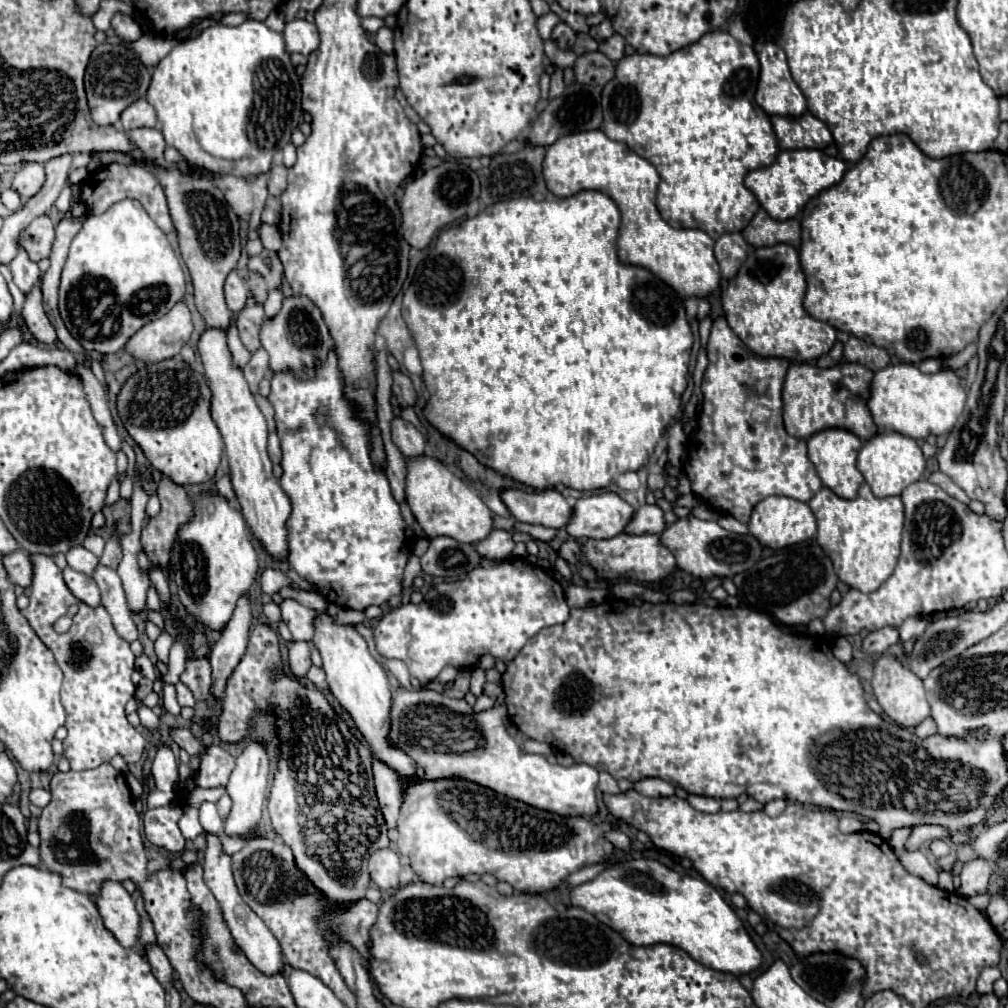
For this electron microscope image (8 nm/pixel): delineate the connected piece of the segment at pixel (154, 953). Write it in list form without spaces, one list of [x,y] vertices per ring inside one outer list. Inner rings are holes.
[[[148,944],[144,948],[144,954],[152,966],[152,974],[158,978],[158,982],[168,984],[174,978],[174,968],[170,964],[170,960],[166,958],[166,954],[162,952],[162,948],[158,944]]]

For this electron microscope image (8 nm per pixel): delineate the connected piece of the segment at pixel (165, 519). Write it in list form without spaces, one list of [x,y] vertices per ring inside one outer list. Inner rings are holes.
[[[166,476],[158,482],[156,494],[158,494],[158,498],[160,498],[162,508],[160,508],[160,514],[154,516],[154,518],[150,518],[150,522],[142,528],[142,548],[144,548],[146,556],[148,556],[148,560],[150,560],[154,566],[158,566],[158,568],[164,572],[164,576],[168,578],[170,552],[172,552],[176,534],[178,534],[180,526],[184,526],[184,524],[188,524],[188,522],[192,520],[192,516],[194,516],[194,502],[192,502],[192,498],[188,496],[188,492],[186,492],[184,486],[174,484],[174,482],[172,482],[170,478],[166,478]]]

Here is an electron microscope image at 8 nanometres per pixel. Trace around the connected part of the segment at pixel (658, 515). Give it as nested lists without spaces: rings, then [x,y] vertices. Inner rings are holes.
[[[644,504],[634,512],[634,518],[626,526],[628,534],[662,534],[666,528],[664,512],[658,506]]]

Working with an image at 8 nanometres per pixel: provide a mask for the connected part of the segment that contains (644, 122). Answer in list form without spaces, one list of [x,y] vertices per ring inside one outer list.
[[[714,30],[710,34],[704,34],[698,42],[684,46],[682,50],[676,50],[670,56],[656,56],[656,54],[632,54],[632,56],[624,56],[618,66],[616,66],[616,76],[614,80],[610,80],[604,90],[602,90],[602,114],[604,114],[604,124],[602,130],[610,140],[618,140],[624,142],[632,152],[636,152],[638,156],[646,158],[660,174],[660,186],[658,186],[658,196],[656,196],[656,206],[658,212],[662,214],[662,218],[674,226],[674,228],[698,228],[704,230],[706,234],[710,234],[710,238],[720,238],[726,232],[742,232],[750,218],[758,212],[760,204],[754,198],[754,194],[744,186],[744,176],[750,170],[758,170],[762,166],[770,166],[770,162],[774,162],[776,154],[778,154],[778,144],[774,138],[774,130],[770,126],[770,118],[768,114],[764,114],[762,110],[758,112],[758,106],[754,102],[754,92],[756,92],[756,84],[758,84],[758,74],[760,74],[760,64],[758,64],[758,56],[752,50],[752,46],[746,46],[742,42],[738,42],[736,38],[732,38],[728,32],[722,30]]]

